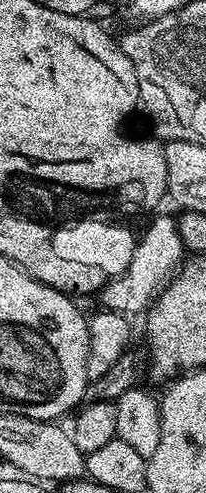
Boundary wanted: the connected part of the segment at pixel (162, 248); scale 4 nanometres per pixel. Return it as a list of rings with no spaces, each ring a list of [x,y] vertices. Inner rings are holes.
[[[158,214],[153,224],[142,233],[141,239],[136,240],[133,247],[131,265],[122,275],[117,276],[105,284],[99,292],[100,306],[107,311],[118,311],[126,317],[140,316],[148,312],[153,300],[160,295],[164,287],[168,287],[169,280],[177,274],[187,252],[183,241],[179,237],[176,218],[171,214]],[[141,311],[141,312],[140,312]]]

